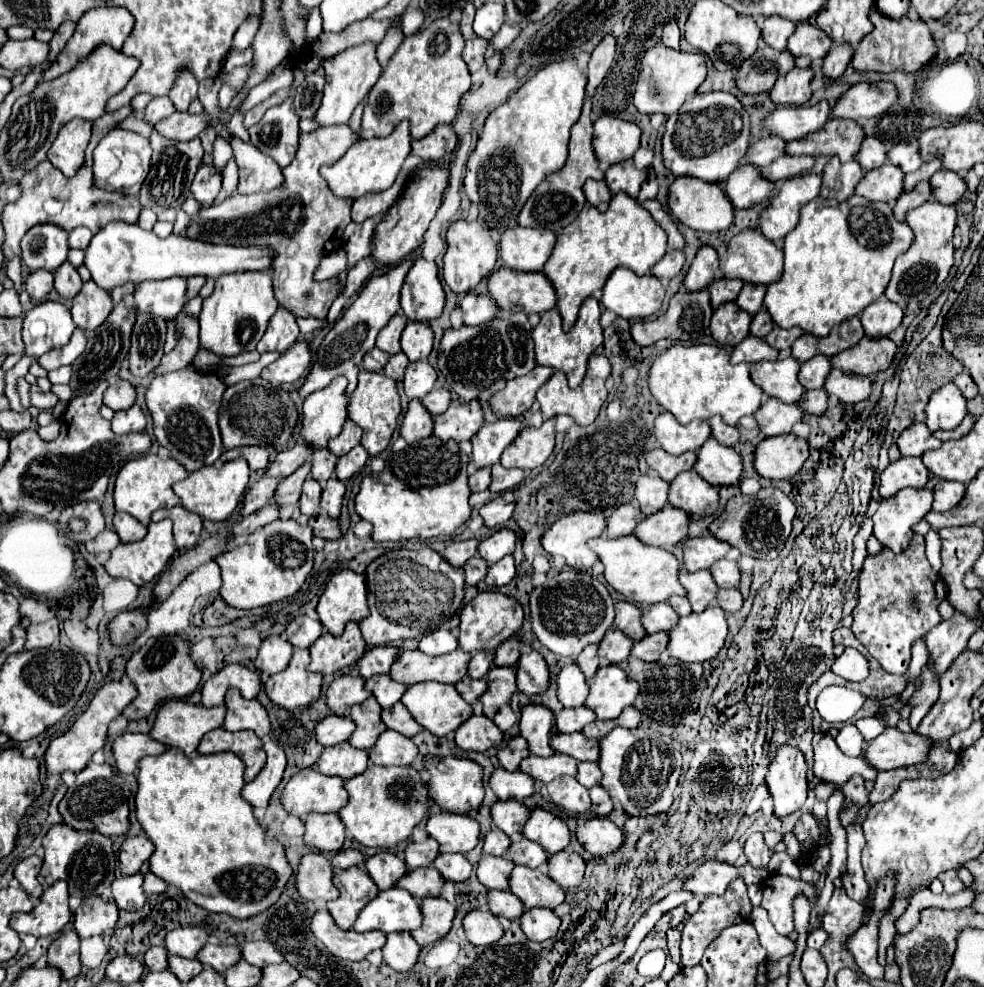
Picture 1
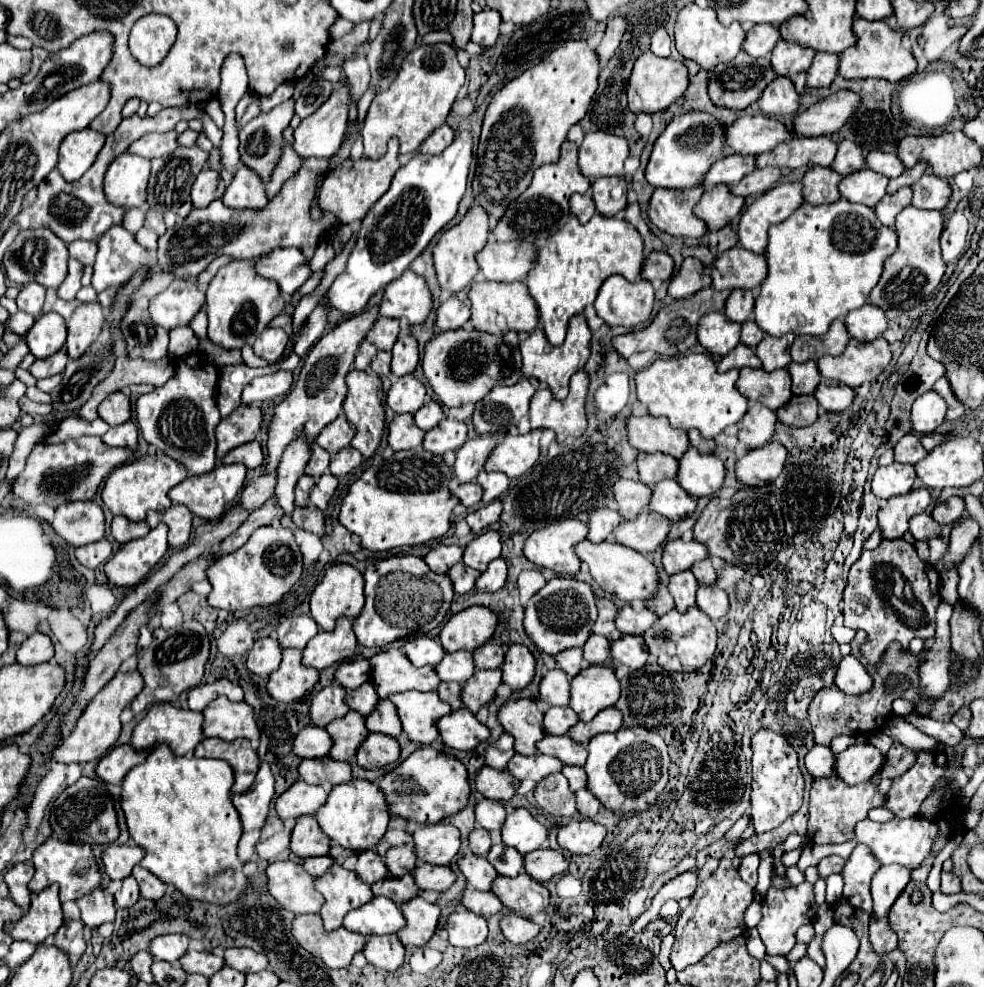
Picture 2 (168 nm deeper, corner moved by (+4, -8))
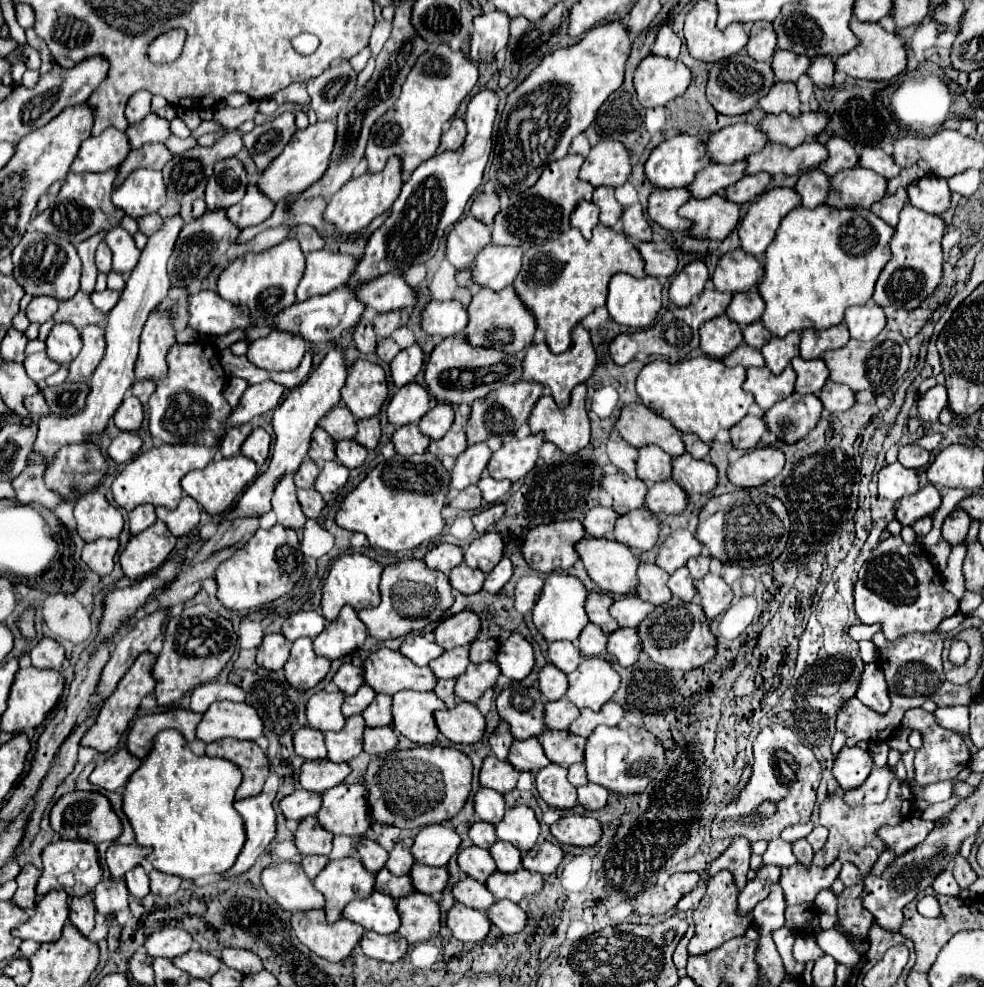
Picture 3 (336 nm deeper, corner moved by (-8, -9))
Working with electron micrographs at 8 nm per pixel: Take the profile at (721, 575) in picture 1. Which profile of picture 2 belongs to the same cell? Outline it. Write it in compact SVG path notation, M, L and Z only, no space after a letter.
M710 558L696 562L696 564L692 566L692 572L694 572L694 576L698 578L698 582L704 584L704 586L712 586L712 584L716 584L716 580L718 580L718 572L714 570Z

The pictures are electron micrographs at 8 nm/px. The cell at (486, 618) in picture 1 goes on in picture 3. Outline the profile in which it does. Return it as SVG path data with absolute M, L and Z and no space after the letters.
M460 611L456 615L444 617L436 629L434 639L442 649L452 649L458 645L470 645L480 631L480 621L470 611Z

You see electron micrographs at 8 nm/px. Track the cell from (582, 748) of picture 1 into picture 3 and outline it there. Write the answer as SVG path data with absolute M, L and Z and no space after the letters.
M546 729L540 737L538 737L544 753L548 755L548 759L556 765L568 767L572 763L582 763L584 761L584 751L582 747L578 747L570 735L570 731L556 731L556 729Z

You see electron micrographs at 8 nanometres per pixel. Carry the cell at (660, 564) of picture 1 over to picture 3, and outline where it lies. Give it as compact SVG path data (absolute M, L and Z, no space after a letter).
M582 537L580 541L576 541L576 553L580 555L580 561L586 567L588 577L606 593L614 593L614 595L626 595L626 593L634 593L638 579L636 579L636 569L640 565L640 559L636 555L632 555L632 551L628 547L624 547L622 543L610 539L610 537L600 537L600 539L592 539L592 537Z

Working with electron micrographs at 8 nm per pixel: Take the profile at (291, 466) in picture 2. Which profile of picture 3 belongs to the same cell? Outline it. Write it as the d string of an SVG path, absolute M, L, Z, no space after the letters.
M286 475L276 485L274 497L272 497L272 511L278 515L278 523L286 529L302 529L306 523L306 515L300 509L300 503L296 499L296 485L292 475Z

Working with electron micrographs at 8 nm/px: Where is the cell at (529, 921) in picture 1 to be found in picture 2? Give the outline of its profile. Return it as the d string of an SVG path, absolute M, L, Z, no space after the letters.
M518 914L504 916L500 920L500 928L502 928L502 934L514 944L526 944L526 942L534 940L534 936L538 936L538 932L542 930L540 924L530 922Z

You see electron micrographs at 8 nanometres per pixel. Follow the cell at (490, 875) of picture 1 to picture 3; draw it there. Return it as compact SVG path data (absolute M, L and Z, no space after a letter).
M476 845L464 849L458 853L458 867L472 879L484 883L494 871L496 863L492 861L492 855L488 849L480 849Z

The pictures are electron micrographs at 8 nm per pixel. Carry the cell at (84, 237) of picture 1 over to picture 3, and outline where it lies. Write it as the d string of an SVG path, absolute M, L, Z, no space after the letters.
M104 241L98 245L98 251L96 251L96 267L100 273L110 273L112 269L112 251Z

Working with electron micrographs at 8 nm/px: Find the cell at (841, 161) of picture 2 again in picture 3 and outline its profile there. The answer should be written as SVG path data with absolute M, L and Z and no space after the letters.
M830 137L826 143L826 149L828 149L828 159L822 161L822 165L818 165L822 173L836 175L842 169L850 169L858 165L858 155L848 141L840 137Z

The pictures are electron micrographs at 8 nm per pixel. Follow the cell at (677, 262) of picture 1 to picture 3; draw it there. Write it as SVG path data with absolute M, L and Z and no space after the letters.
M664 239L638 243L636 249L640 251L642 259L646 261L646 273L648 275L668 279L676 273L676 267L678 267L676 253Z

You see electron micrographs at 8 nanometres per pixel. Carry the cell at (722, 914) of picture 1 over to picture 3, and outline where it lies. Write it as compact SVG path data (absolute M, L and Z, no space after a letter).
M718 871L718 873L708 881L706 895L702 897L698 909L694 911L696 933L694 933L694 937L690 939L690 945L688 945L688 951L690 951L692 955L708 953L708 951L716 949L716 947L720 947L724 941L728 941L728 939L732 939L732 937L744 935L744 931L752 925L752 915L740 917L740 915L736 913L736 899L738 899L738 889L736 889L736 885L734 885L732 873L728 873L728 871Z

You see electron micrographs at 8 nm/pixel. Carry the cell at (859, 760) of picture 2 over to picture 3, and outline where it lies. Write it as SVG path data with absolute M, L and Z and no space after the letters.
M842 747L842 751L834 759L832 775L840 783L844 791L860 787L870 775L872 759L870 753L860 747Z

